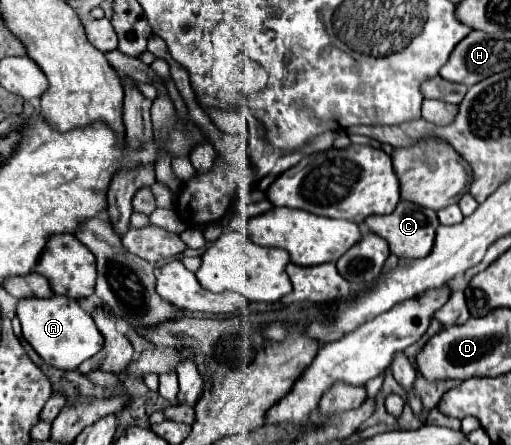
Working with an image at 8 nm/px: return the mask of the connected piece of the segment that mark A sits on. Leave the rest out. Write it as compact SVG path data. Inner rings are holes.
M53 294L51 298L23 298L17 302L17 318L23 326L23 338L51 366L59 370L77 370L77 366L103 348L103 336L89 312L73 298Z

